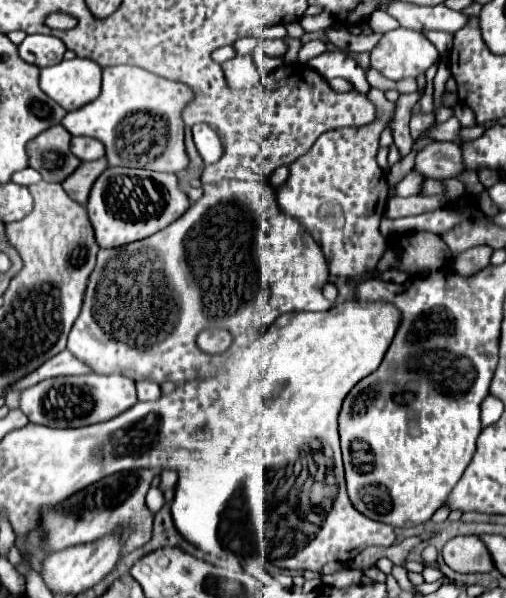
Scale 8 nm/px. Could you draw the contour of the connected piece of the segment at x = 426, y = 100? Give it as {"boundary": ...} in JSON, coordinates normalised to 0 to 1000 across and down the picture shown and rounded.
{"boundary":[[[868,100],[862,102],[862,105],[846,115],[846,119],[840,122],[842,125],[842,147],[840,156],[832,162],[830,171],[824,171],[818,179],[814,181],[814,191],[826,189],[826,187],[838,187],[838,189],[854,189],[858,184],[858,172],[856,172],[856,132],[862,125],[864,114],[866,114]]]}

